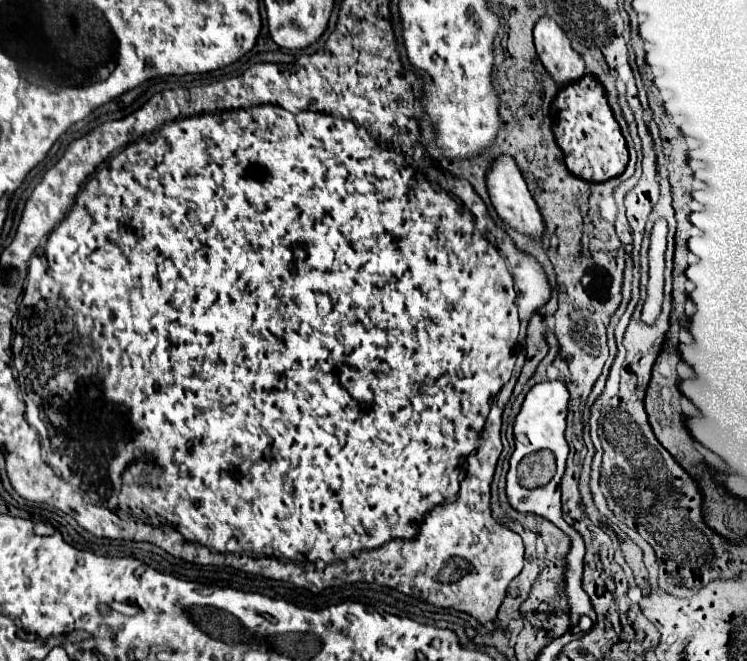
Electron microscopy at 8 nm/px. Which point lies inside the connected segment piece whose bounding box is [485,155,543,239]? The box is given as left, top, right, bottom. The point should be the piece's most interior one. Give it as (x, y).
(508, 191)

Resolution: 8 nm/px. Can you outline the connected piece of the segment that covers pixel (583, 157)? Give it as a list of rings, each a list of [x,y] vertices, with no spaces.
[[[585,75],[577,83],[559,89],[553,101],[553,111],[559,121],[557,125],[553,125],[553,135],[565,155],[565,167],[571,175],[583,181],[603,183],[625,171],[629,161],[627,145],[621,135],[619,123],[615,121],[613,111],[607,103],[605,91],[603,87],[599,87],[599,83],[595,83],[595,79]]]

